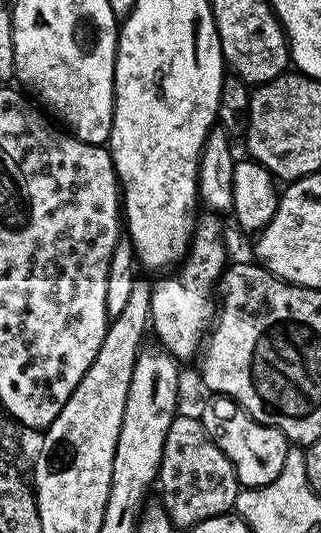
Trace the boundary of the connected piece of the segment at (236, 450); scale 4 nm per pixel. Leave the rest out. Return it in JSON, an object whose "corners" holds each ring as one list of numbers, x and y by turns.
{"corners":[[211,395,208,398,201,412,203,426,205,431,209,431,213,443,217,443,233,463,240,486,262,489,264,485,273,483,273,479,281,475,281,467,285,467,289,448,287,436,279,429,257,423,257,419,249,416,232,397]]}

